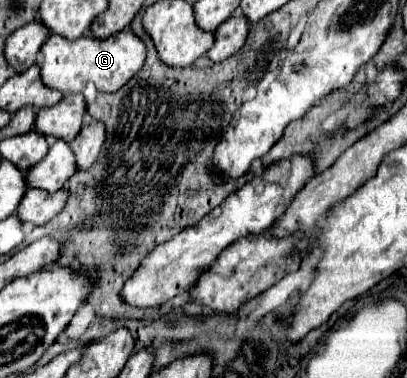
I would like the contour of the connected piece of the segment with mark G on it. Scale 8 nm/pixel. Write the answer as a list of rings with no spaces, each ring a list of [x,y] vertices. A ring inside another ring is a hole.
[[[130,28],[116,32],[106,40],[94,36],[82,36],[76,40],[66,40],[60,34],[50,34],[40,50],[40,74],[48,88],[60,92],[84,92],[88,82],[94,82],[100,92],[116,92],[124,86],[146,60],[146,44]]]

